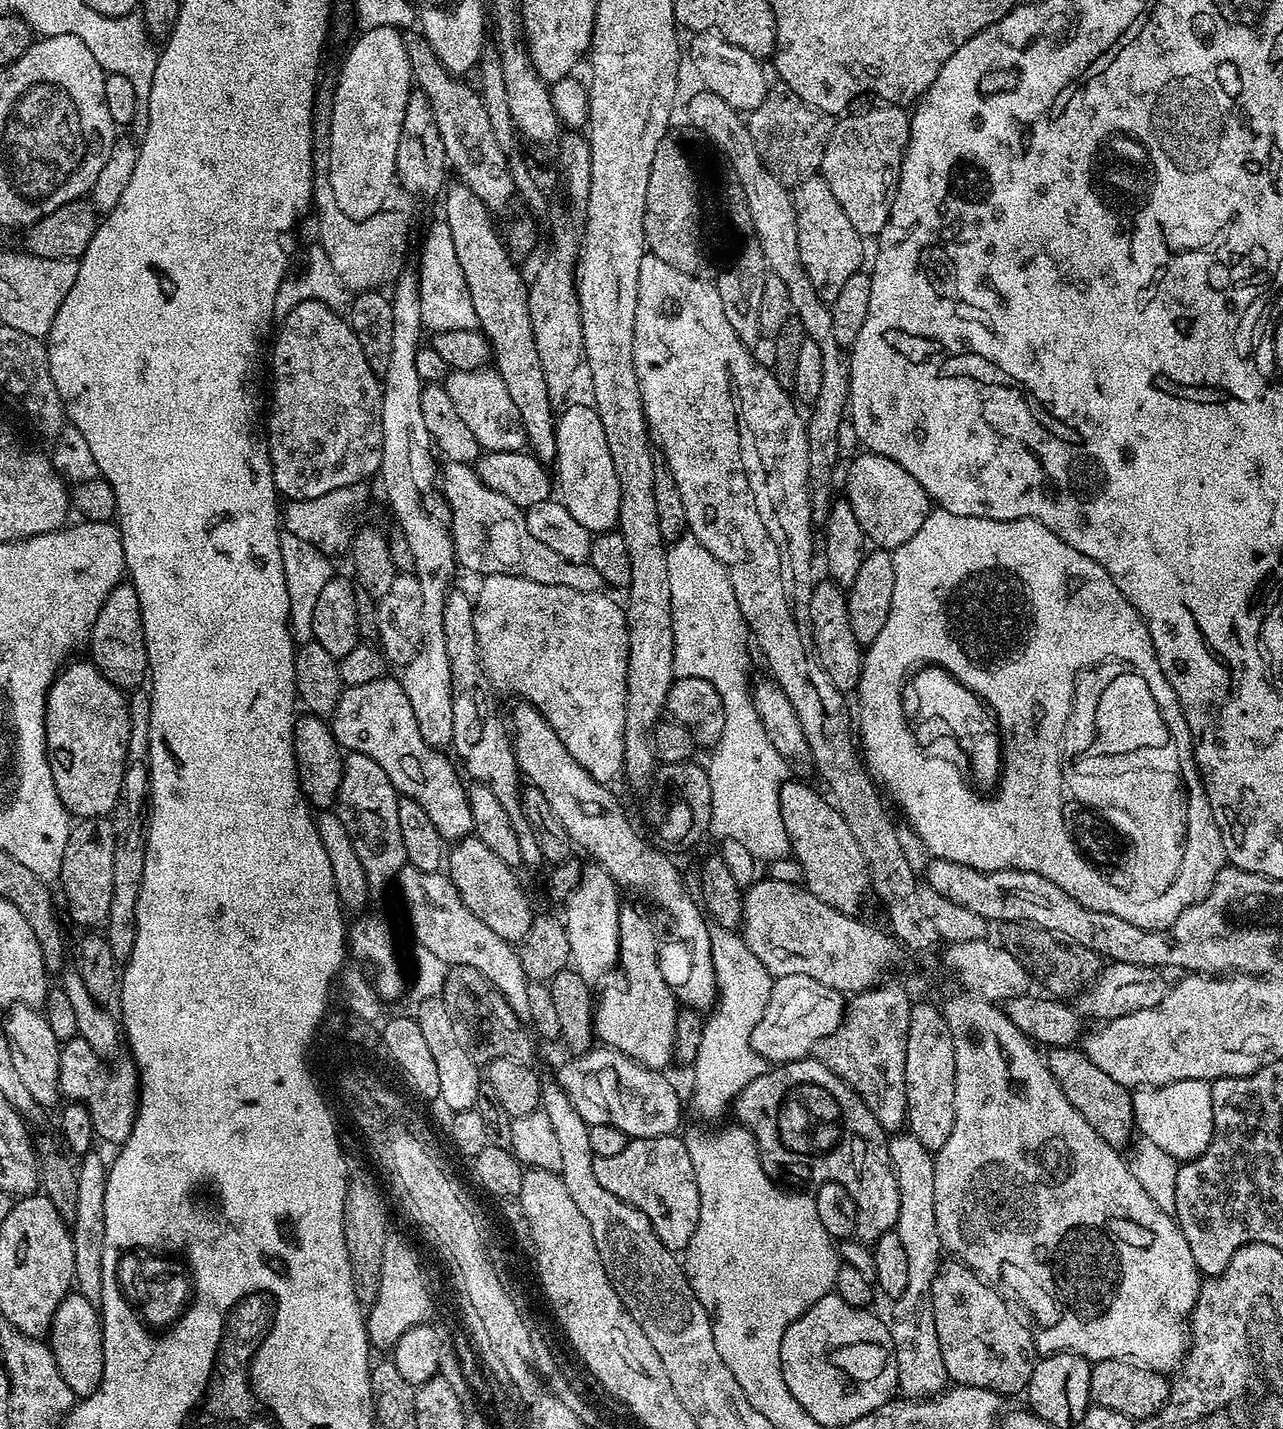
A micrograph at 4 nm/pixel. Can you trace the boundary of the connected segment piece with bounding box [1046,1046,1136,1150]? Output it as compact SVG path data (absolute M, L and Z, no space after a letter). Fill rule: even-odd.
M1079 1047L1052 1048L1049 1053L1046 1056L1048 1069L1050 1074L1054 1074L1062 1094L1066 1094L1066 1102L1070 1102L1070 1106L1074 1106L1074 1110L1078 1110L1086 1122L1090 1122L1098 1138L1105 1140L1111 1148L1124 1150L1128 1139L1134 1136L1136 1123L1132 1092L1114 1082L1110 1074L1098 1070L1098 1066L1094 1066L1094 1062L1090 1062L1090 1058Z

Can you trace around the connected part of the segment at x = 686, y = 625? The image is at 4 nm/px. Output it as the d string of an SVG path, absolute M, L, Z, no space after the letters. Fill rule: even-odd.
M686 534L680 540L677 540L675 544L671 545L668 548L668 557L666 558L666 566L668 567L668 573L670 574L670 602L672 603L672 633L674 634L674 650L672 651L672 671L673 673L679 674L680 676L697 676L698 678L702 678L706 682L710 682L714 686L714 690L718 690L718 694L722 698L722 706L724 707L724 725L722 726L722 738L716 743L715 748L711 749L710 756L712 756L712 761L707 761L706 767L708 769L708 777L710 778L710 798L712 799L712 823L710 825L711 835L716 835L716 838L720 840L724 839L733 839L735 841L739 841L739 844L746 846L747 850L750 850L750 854L752 854L757 861L760 862L769 862L771 860L782 859L787 857L790 852L790 845L788 843L788 835L786 834L786 830L782 826L782 818L780 817L780 785L782 783L781 777L776 777L776 762L778 762L777 752L772 745L770 738L762 722L760 721L760 715L756 713L756 702L753 696L753 693L750 691L750 684L748 688L748 644L750 640L750 633L748 630L748 625L745 624L744 619L742 618L742 610L738 606L738 598L734 598L734 586L730 582L730 578L728 577L728 570L724 567L722 562L718 562L718 558L714 558L714 554L710 554L710 550L706 550L706 546L702 546L697 542L691 534Z

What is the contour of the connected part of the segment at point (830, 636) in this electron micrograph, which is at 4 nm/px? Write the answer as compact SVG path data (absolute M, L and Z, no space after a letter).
M824 578L822 582L813 583L808 607L808 622L812 633L812 646L820 659L822 670L830 674L834 686L841 690L855 689L860 682L860 671L864 665L862 645L854 638L854 630L850 630L850 614L848 613L848 597L840 585Z

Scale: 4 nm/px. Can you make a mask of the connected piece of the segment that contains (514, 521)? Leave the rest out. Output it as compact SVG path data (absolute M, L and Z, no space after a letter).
M445 463L442 468L442 491L452 513L452 541L461 569L469 568L484 576L521 576L546 586L570 586L583 592L599 592L602 581L591 564L572 564L562 554L538 542L526 526L524 512L510 498L490 490L478 478L472 464Z

